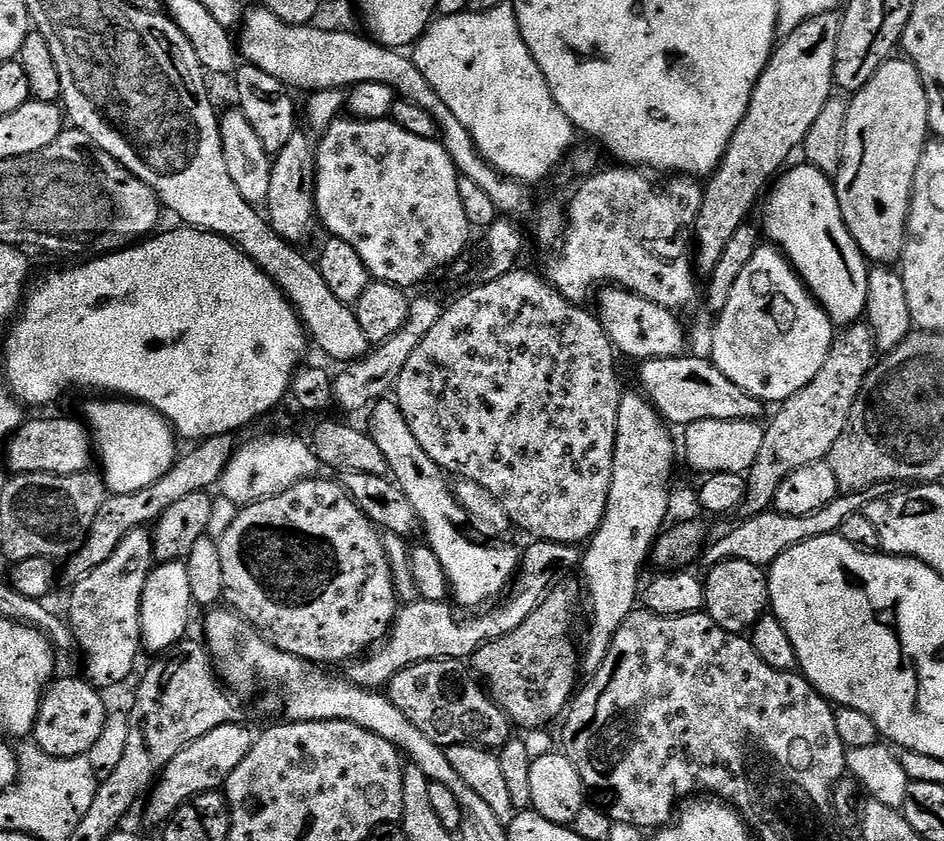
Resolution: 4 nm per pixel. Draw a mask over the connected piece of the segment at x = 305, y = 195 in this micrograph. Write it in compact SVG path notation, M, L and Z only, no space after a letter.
M297 134L282 146L280 152L275 153L272 160L272 173L270 174L270 194L266 201L266 219L268 225L280 235L283 240L289 242L300 242L300 239L308 232L312 220L314 224L314 213L316 211L316 154L313 141L308 141L303 134Z

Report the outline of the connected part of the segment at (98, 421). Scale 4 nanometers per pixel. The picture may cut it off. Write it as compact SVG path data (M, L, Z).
M127 398L96 399L100 400L92 400L85 406L83 419L92 433L94 456L103 475L105 489L113 496L146 490L146 486L167 474L178 459L178 437L172 425L149 404Z

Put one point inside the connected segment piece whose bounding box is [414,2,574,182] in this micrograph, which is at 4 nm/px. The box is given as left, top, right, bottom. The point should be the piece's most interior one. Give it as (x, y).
(478, 62)

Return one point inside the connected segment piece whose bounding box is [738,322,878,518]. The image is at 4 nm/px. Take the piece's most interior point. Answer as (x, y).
(806, 426)

